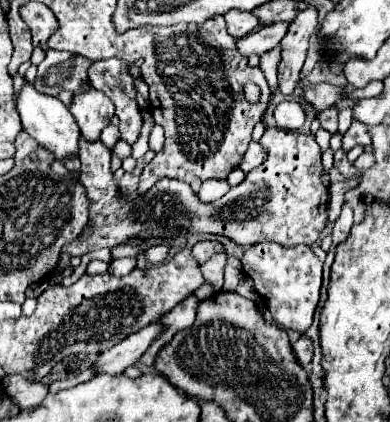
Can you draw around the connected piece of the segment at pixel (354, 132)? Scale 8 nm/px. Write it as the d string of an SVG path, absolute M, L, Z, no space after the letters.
M351 123L351 127L347 129L347 133L343 135L343 151L351 151L355 145L371 145L371 137L367 133L367 127L363 127L363 123Z

